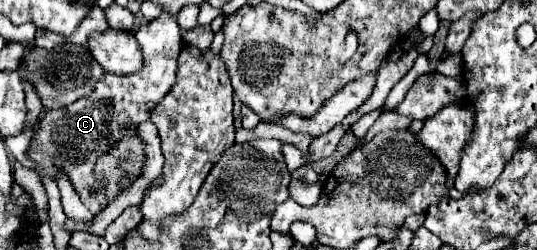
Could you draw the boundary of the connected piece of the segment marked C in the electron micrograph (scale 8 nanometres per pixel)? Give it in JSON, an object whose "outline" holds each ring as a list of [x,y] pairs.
{"outline":[[[160,16],[154,22],[140,24],[136,30],[136,40],[142,50],[142,70],[124,78],[104,72],[104,76],[96,82],[94,90],[88,96],[72,102],[70,106],[48,110],[46,116],[40,118],[40,128],[28,146],[28,158],[38,164],[36,174],[40,176],[40,180],[44,176],[56,178],[56,168],[62,168],[80,200],[94,216],[108,206],[104,188],[94,176],[96,160],[116,144],[126,126],[138,128],[142,122],[146,122],[154,106],[164,98],[164,94],[168,94],[168,90],[176,82],[176,58],[182,50],[182,34],[180,26],[176,24],[176,16]]]}

